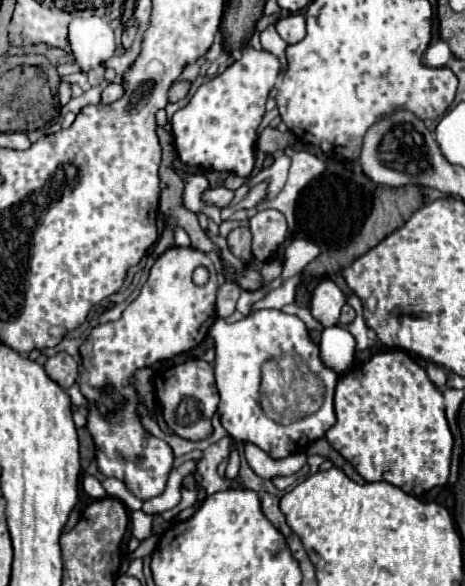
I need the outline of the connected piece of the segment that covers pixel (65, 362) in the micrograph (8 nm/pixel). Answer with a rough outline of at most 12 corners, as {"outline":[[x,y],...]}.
{"outline":[[58,352],[44,364],[48,376],[64,390],[76,382],[78,364]]}

